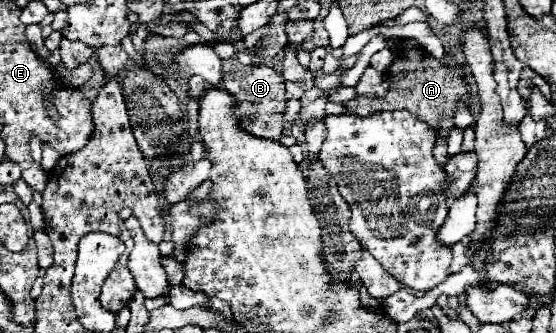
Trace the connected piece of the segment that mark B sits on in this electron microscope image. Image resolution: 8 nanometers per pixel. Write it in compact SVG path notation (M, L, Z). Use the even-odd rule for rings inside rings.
M231 58L231 60L223 60L223 82L219 82L219 86L221 86L221 90L227 90L235 98L235 104L239 106L239 114L243 114L241 118L237 118L239 126L253 136L269 138L265 132L261 134L259 130L255 130L255 132L251 132L251 130L259 128L259 118L255 114L283 114L285 112L287 100L285 100L283 78L273 68L245 66L237 58Z

